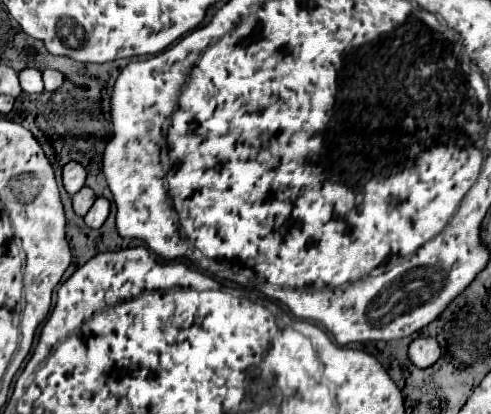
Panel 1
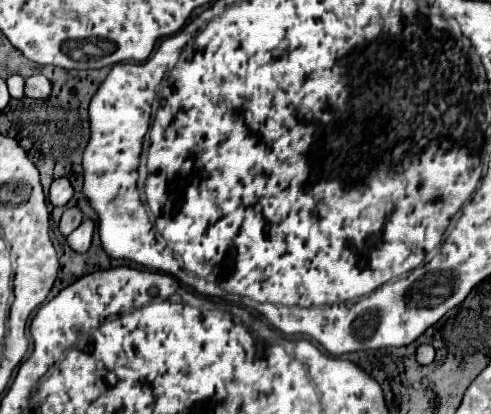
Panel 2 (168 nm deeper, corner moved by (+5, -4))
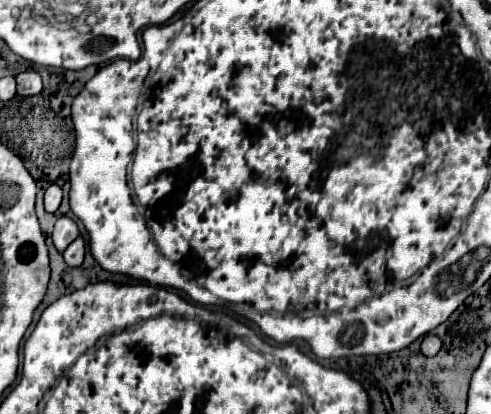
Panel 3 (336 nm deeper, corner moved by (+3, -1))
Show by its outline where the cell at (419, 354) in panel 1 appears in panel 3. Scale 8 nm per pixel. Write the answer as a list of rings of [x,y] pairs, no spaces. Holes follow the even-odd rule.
[[[426,335],[424,341],[422,341],[422,353],[424,353],[426,357],[432,357],[432,355],[436,355],[436,353],[440,351],[440,345],[442,345],[442,341],[440,341],[438,337]]]

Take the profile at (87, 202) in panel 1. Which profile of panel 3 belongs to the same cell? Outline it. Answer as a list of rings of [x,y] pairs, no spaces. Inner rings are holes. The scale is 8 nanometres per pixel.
[[[60,217],[56,221],[54,233],[52,233],[52,241],[58,247],[58,251],[64,251],[76,237],[78,237],[78,225],[76,225],[76,221],[72,221],[70,217]]]

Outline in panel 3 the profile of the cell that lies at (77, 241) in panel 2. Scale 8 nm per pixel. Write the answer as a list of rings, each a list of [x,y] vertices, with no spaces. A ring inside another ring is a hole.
[[[80,235],[78,239],[74,239],[74,243],[70,243],[70,247],[66,247],[66,251],[64,251],[64,261],[66,261],[70,267],[82,265],[82,261],[84,261],[84,251],[86,251],[86,243],[84,243],[84,237]]]

